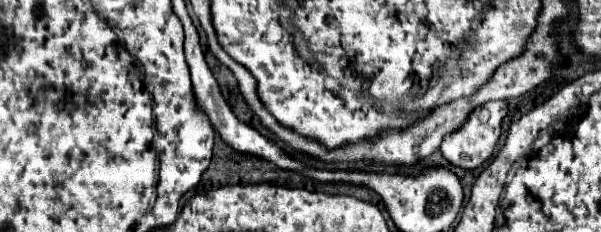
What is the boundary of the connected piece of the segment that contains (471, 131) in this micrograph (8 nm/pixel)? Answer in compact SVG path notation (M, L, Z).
M486 102L484 106L476 108L470 114L470 120L456 134L450 134L448 138L444 138L444 142L440 146L442 156L456 168L474 170L474 168L482 166L494 152L494 146L496 146L498 136L500 136L500 124L502 124L504 116L506 116L506 102Z

